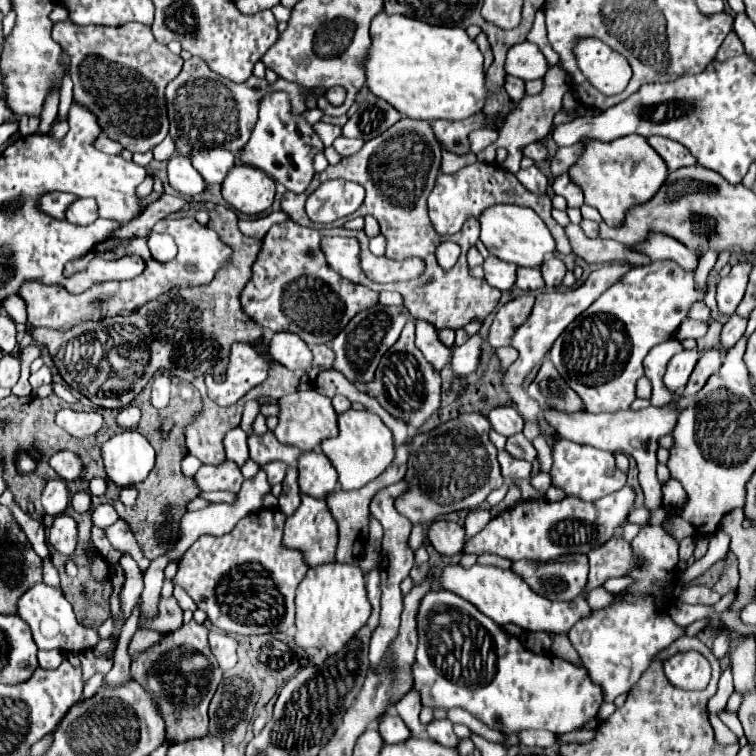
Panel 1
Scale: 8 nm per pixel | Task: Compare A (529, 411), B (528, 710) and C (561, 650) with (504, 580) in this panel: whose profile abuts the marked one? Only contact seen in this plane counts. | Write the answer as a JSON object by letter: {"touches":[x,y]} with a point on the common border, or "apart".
{"A":"apart","B":{"touches":[473,605]},"C":{"touches":[560,634]}}

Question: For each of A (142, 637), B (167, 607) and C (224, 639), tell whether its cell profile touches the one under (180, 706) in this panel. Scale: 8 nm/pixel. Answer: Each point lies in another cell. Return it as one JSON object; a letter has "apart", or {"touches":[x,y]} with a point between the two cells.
{"A":{"touches":[149,646]},"B":{"touches":[176,629]},"C":{"touches":[215,659]}}

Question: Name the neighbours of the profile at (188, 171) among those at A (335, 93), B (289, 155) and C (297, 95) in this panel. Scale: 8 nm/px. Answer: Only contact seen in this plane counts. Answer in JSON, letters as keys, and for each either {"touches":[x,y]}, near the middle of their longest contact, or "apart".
{"A":"apart","B":"apart","C":{"touches":[183,155]}}

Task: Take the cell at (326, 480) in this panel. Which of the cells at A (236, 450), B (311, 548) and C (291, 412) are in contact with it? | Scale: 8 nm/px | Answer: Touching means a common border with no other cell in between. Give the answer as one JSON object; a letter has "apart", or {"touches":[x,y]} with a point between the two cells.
{"A":"apart","B":{"touches":[312,496]},"C":{"touches":[310,451]}}

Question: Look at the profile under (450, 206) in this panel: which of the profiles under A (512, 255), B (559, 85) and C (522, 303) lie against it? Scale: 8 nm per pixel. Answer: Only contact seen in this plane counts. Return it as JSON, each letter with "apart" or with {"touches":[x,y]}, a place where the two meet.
{"A":{"touches":[533,211]},"B":{"touches":[507,170]},"C":"apart"}

